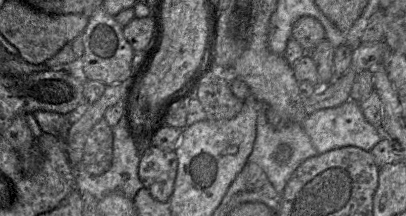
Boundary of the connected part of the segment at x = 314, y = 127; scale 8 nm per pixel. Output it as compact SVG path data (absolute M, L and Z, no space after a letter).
M348 100L336 107L323 108L312 114L307 114L301 125L318 153L344 146L356 146L363 150L371 151L384 136L380 129L366 120L360 103L352 100Z

